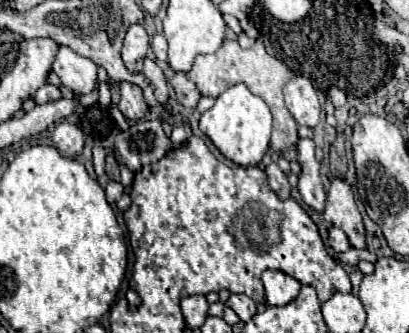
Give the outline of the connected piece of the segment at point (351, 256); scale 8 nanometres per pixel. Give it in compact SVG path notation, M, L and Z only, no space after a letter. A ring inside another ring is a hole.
M350 248L348 252L342 252L340 256L340 262L342 264L348 264L348 266L356 266L360 260L368 260L368 262L376 262L376 254L368 252L368 250L356 250L356 248Z

